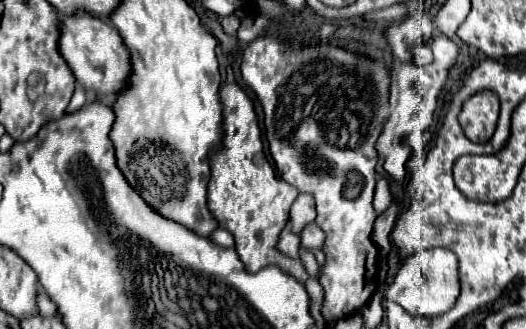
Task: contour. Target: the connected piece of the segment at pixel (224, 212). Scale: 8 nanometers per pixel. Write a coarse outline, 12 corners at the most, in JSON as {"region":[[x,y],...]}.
{"region":[[221,87],[207,207],[249,273],[277,251],[299,191],[275,177],[249,95]]}

